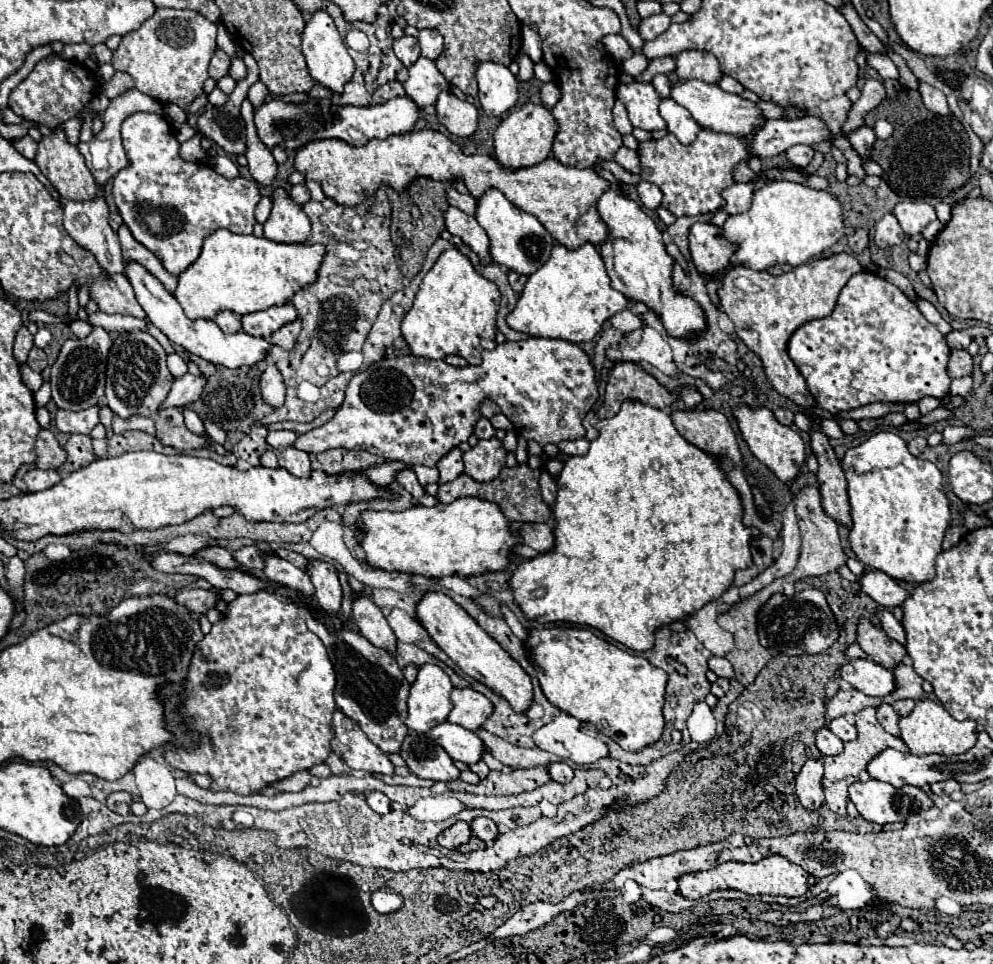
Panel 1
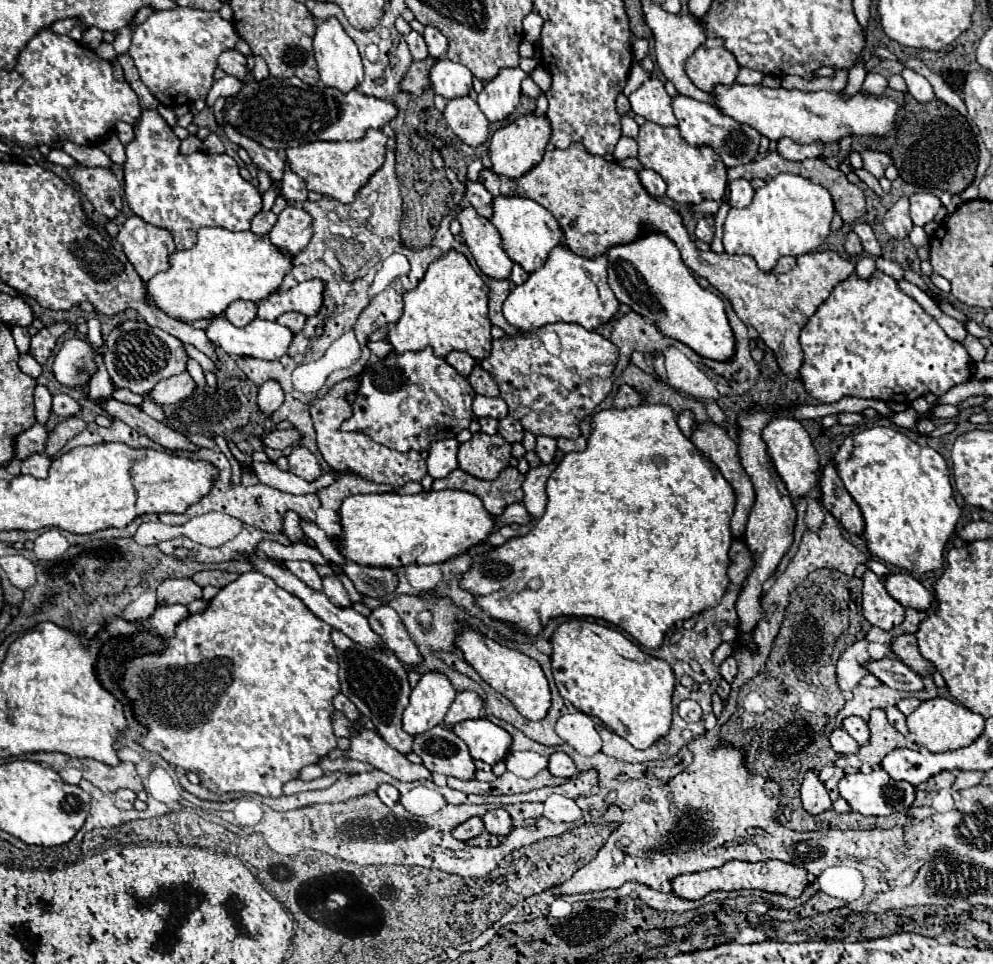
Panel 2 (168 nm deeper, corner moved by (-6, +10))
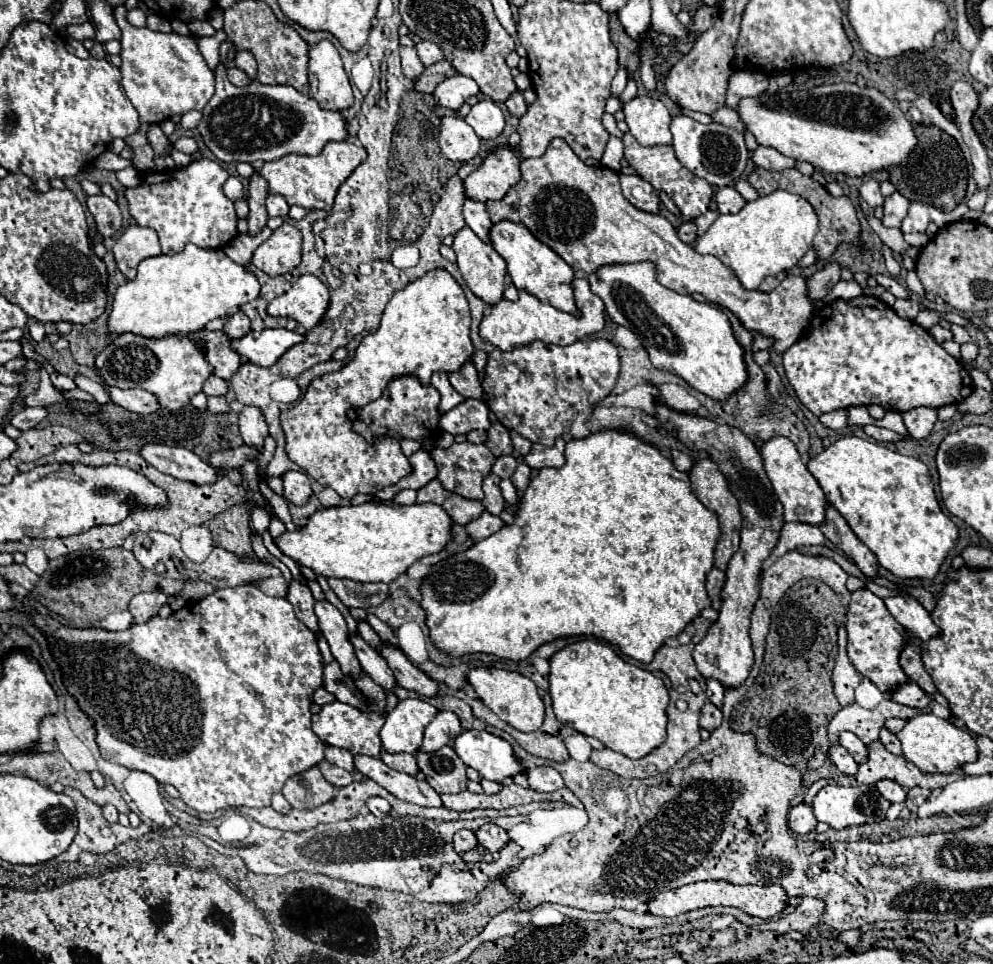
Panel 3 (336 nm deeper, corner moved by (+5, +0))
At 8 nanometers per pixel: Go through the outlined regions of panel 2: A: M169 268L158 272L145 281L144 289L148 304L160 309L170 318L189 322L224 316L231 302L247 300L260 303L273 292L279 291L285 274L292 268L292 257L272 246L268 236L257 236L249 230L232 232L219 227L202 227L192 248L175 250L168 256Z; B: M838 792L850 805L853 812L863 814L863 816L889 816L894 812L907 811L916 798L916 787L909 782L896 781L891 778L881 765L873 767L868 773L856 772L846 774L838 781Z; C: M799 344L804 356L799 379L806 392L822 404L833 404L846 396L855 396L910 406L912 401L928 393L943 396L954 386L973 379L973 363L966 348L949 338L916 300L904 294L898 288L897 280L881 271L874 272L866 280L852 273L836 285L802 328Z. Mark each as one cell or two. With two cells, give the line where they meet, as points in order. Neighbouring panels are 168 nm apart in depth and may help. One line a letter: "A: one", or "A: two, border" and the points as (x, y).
A: one
B: one
C: one

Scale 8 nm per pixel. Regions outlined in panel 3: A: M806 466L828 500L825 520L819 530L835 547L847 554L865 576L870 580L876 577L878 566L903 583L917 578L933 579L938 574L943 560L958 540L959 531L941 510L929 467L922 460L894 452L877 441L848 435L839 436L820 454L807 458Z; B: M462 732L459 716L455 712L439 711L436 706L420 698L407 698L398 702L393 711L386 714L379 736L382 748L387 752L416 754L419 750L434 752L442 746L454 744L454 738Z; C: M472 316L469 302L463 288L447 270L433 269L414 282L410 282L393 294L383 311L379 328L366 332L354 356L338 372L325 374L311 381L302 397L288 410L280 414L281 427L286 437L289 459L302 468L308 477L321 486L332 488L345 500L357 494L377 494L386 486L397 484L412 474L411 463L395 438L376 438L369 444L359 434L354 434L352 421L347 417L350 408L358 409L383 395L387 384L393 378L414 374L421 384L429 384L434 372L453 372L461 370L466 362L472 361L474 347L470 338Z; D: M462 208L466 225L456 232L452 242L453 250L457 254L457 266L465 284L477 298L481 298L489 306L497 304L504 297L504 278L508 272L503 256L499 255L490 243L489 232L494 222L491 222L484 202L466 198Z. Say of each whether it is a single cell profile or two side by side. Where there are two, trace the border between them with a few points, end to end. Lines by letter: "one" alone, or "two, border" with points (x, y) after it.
A: two, border (828, 503), (840, 513), (854, 535), (874, 555), (878, 565)
B: two, border (440, 711), (424, 728), (420, 749)
C: one
D: two, border (465, 225), (484, 241), (489, 242)

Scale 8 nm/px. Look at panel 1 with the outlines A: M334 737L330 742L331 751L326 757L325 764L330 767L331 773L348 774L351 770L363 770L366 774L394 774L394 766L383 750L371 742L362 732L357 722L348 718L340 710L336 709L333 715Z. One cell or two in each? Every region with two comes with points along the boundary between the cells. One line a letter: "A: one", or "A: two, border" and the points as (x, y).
A: two, border (330, 751), (333, 751), (351, 769)

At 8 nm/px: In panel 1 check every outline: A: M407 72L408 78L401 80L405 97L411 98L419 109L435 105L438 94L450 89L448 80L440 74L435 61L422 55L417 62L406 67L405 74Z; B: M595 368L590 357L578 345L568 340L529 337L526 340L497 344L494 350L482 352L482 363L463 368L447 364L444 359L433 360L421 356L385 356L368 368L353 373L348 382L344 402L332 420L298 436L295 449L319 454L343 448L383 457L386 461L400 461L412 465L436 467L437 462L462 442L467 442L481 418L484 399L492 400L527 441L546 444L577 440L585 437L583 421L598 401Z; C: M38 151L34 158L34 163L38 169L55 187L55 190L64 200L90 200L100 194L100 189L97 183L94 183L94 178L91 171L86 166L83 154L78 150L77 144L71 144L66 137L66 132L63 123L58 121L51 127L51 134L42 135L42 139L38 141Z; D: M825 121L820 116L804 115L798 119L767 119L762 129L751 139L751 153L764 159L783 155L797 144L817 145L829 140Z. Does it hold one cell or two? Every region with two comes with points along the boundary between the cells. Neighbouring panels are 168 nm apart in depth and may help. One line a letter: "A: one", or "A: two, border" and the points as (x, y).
A: one
B: one
C: one
D: one

